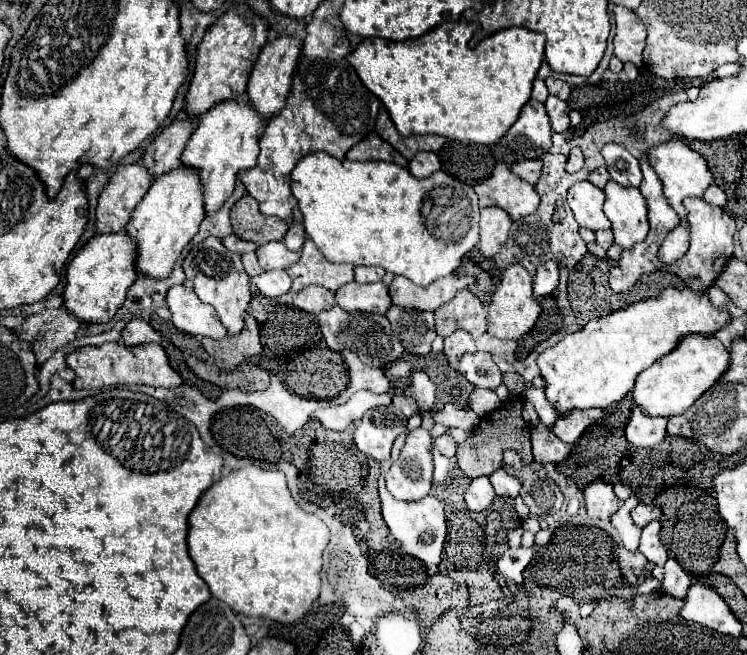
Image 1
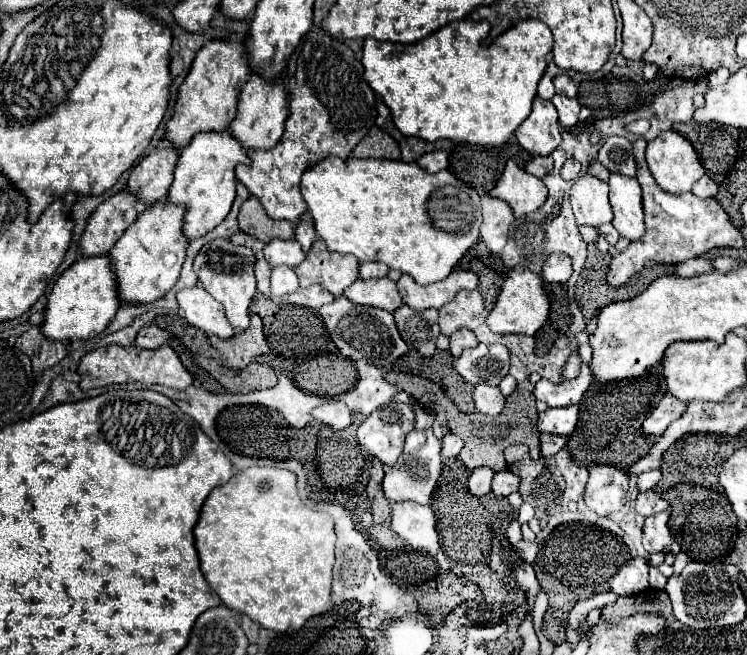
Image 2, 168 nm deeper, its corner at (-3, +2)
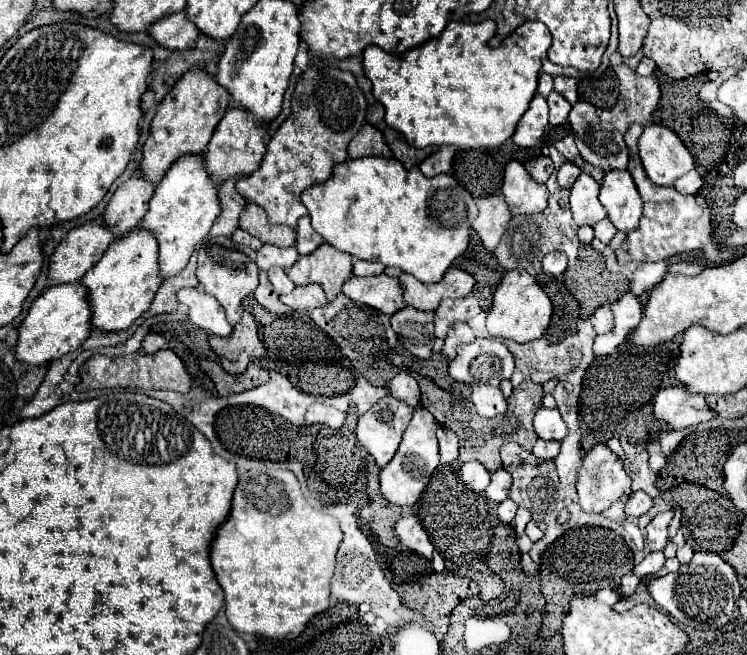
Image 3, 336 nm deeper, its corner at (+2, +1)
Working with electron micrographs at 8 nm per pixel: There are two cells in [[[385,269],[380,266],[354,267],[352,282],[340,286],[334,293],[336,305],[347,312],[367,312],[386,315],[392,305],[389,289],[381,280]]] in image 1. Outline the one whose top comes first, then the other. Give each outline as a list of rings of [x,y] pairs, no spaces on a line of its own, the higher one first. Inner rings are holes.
[[[356,266],[354,267],[354,279],[359,284],[379,282],[385,276],[385,269],[380,266]]]
[[[355,279],[340,286],[334,293],[336,305],[347,312],[367,312],[386,315],[392,305],[389,289],[382,281],[359,284]]]

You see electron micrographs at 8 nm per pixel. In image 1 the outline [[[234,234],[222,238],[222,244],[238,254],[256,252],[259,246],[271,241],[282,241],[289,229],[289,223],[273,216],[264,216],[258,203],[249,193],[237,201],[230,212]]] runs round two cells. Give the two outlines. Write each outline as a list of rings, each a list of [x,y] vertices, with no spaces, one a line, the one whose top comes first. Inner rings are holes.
[[[249,193],[243,195],[231,209],[230,222],[236,236],[259,246],[271,241],[282,241],[289,229],[289,223],[285,220],[264,216]]]
[[[235,233],[222,238],[222,244],[225,246],[225,248],[227,248],[227,250],[242,255],[246,252],[256,252],[259,249],[258,244],[251,241],[242,240],[239,238],[239,236],[236,236]]]

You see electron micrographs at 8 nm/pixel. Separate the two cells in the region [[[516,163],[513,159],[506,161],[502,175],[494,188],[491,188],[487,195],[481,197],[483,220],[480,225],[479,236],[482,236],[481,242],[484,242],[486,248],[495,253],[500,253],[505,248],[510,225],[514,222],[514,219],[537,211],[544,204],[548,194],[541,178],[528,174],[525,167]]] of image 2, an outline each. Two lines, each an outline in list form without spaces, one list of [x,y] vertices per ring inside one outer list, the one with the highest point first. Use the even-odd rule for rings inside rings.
[[[513,159],[506,161],[502,175],[494,188],[487,192],[491,198],[506,202],[514,213],[515,219],[535,212],[540,208],[548,194],[542,179],[526,172]]]
[[[488,195],[481,197],[481,214],[483,217],[480,225],[480,235],[488,250],[495,253],[502,252],[507,244],[510,225],[515,216],[510,206],[498,198]]]

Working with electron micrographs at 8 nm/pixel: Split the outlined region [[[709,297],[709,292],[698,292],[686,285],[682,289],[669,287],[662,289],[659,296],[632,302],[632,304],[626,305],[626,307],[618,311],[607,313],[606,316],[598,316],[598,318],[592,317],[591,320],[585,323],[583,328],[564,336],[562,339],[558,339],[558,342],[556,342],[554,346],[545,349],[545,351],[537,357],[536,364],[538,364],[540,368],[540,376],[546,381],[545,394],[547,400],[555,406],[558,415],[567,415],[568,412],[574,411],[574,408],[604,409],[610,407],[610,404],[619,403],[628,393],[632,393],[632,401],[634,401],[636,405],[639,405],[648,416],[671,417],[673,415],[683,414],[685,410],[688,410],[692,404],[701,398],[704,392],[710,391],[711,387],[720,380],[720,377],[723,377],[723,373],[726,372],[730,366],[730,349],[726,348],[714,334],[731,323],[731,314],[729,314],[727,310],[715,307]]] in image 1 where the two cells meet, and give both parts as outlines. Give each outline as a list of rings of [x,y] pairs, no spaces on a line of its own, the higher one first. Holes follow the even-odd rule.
[[[690,287],[662,289],[659,296],[632,302],[618,311],[606,316],[592,317],[583,328],[572,332],[554,346],[545,349],[537,357],[540,376],[546,381],[547,400],[555,406],[558,415],[567,415],[574,408],[607,408],[610,404],[619,403],[622,398],[632,393],[638,375],[651,367],[659,358],[666,356],[678,347],[679,342],[689,335],[714,336],[716,332],[731,323],[731,314],[727,310],[715,307],[710,300],[709,292],[698,292]]]
[[[689,335],[684,337],[666,356],[641,372],[632,389],[632,401],[648,416],[671,417],[683,414],[704,392],[723,377],[730,366],[730,349],[714,336]]]

